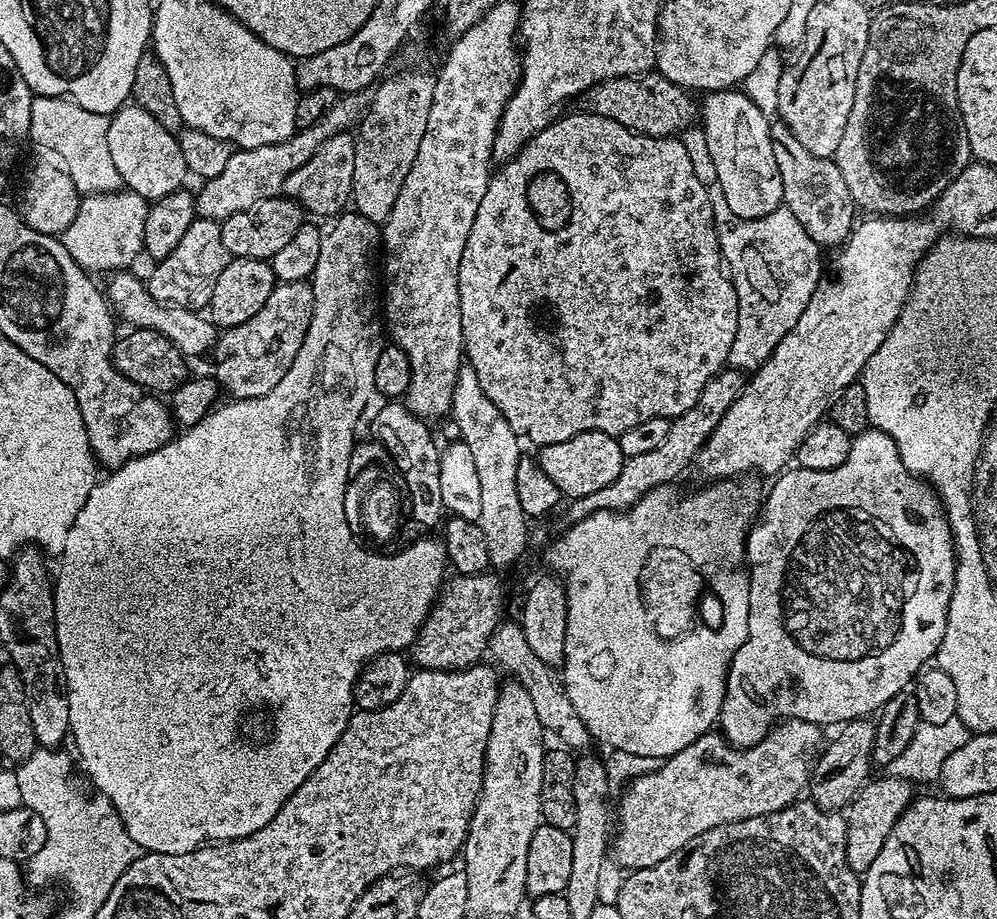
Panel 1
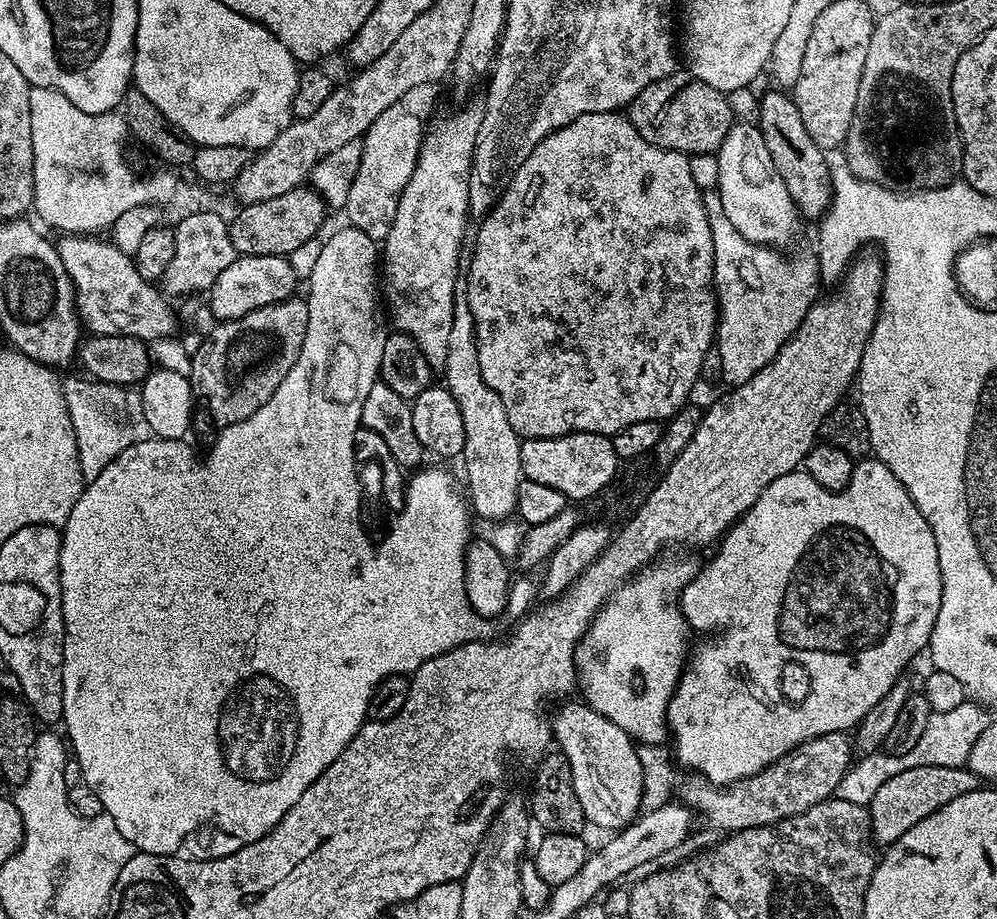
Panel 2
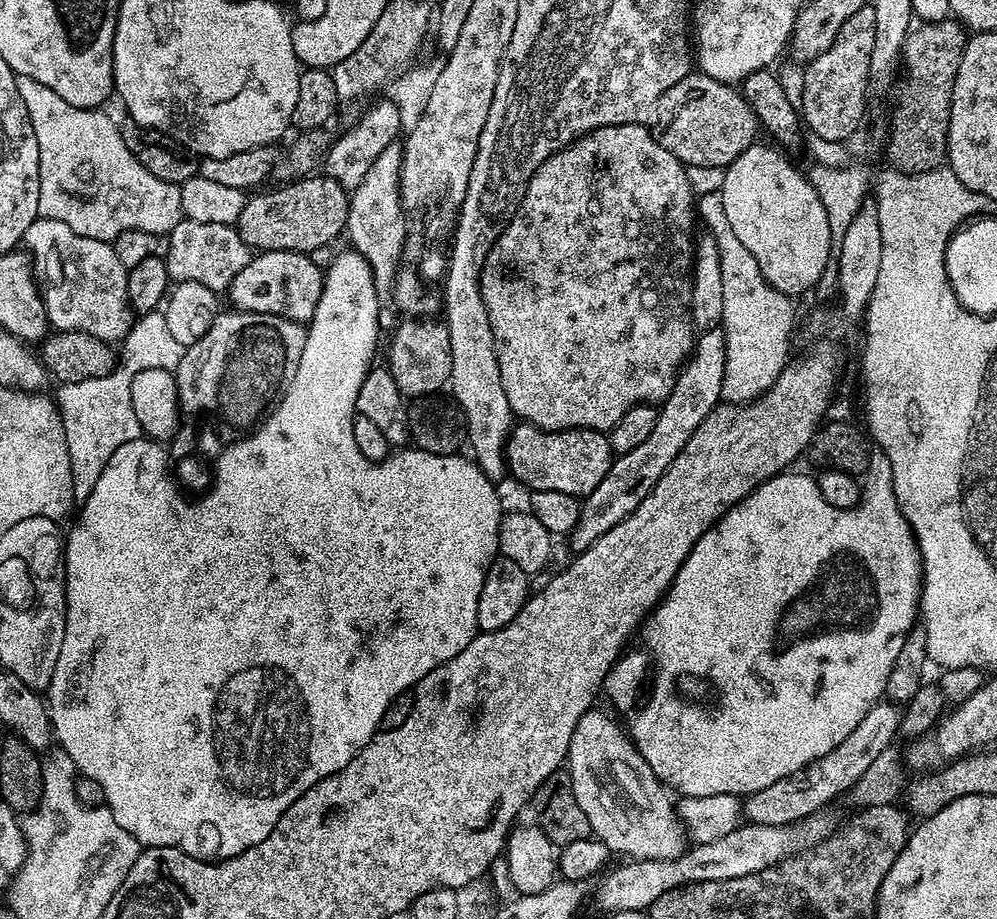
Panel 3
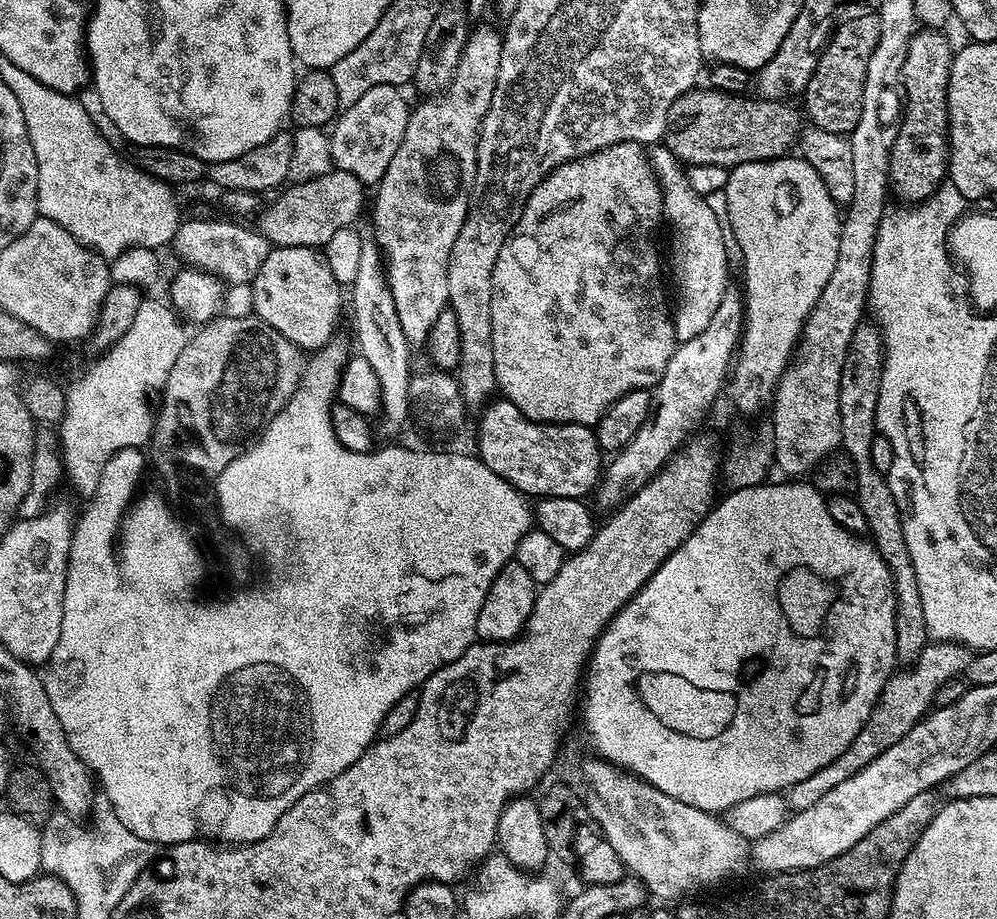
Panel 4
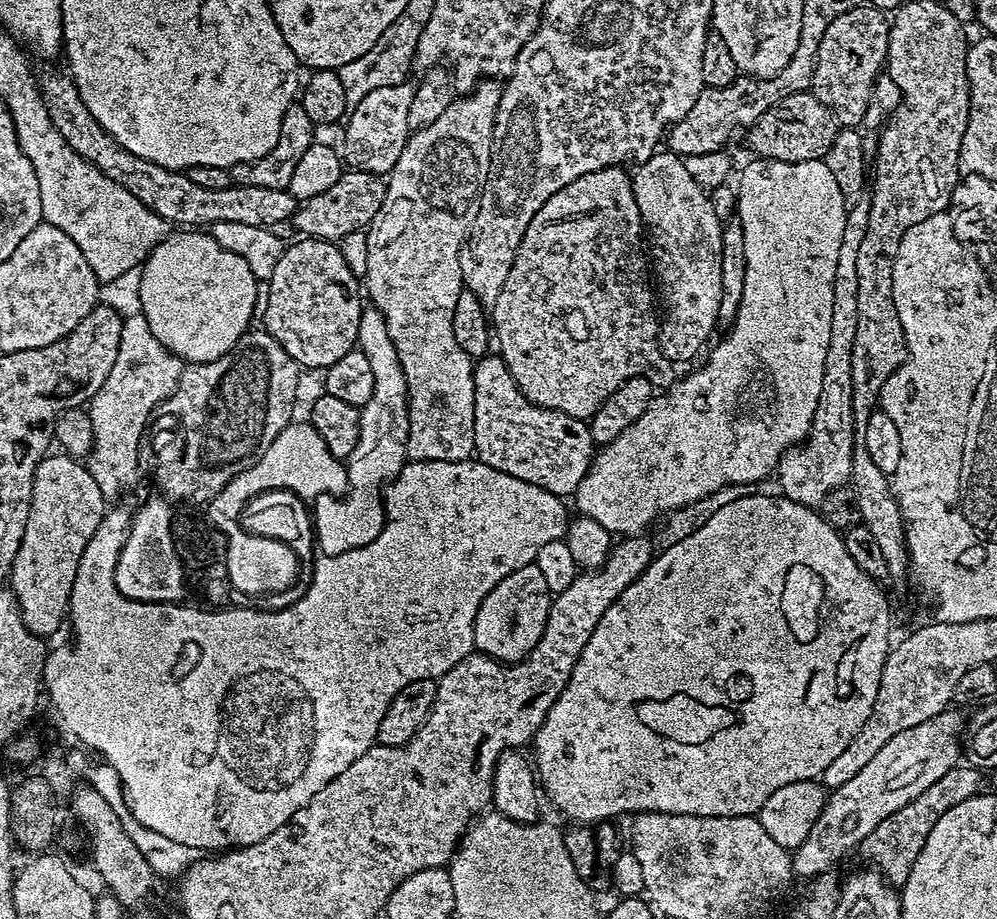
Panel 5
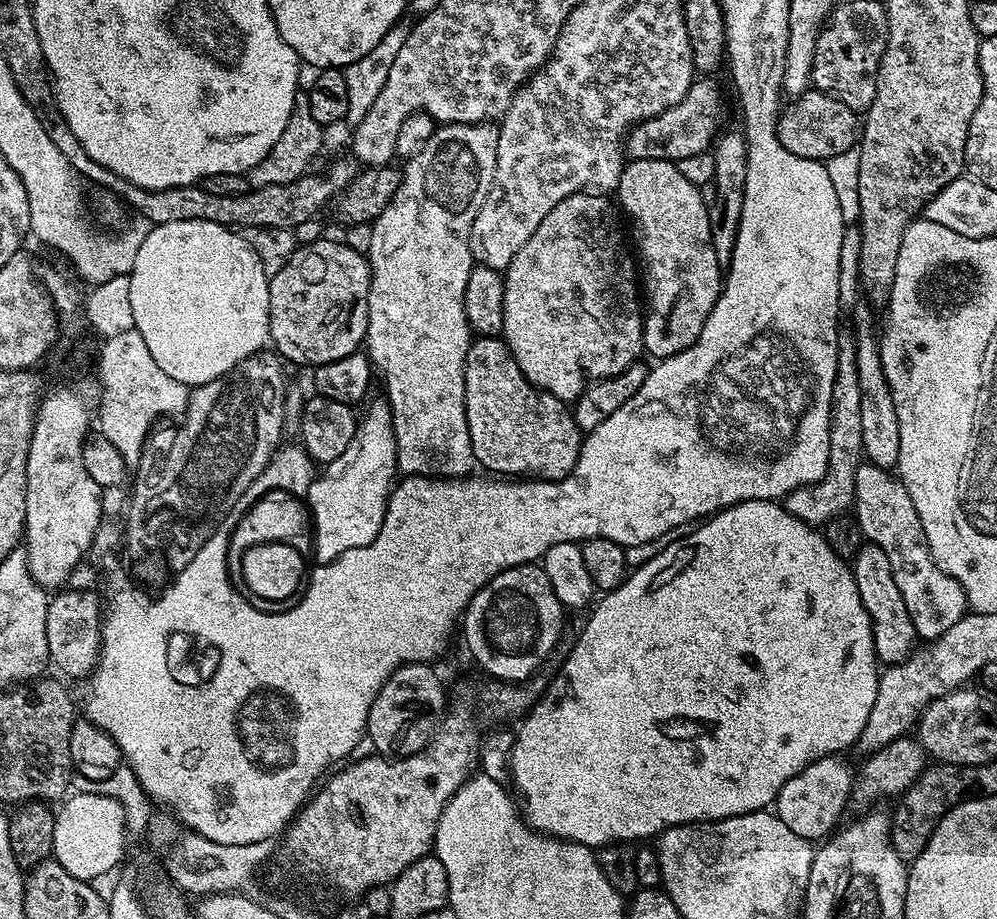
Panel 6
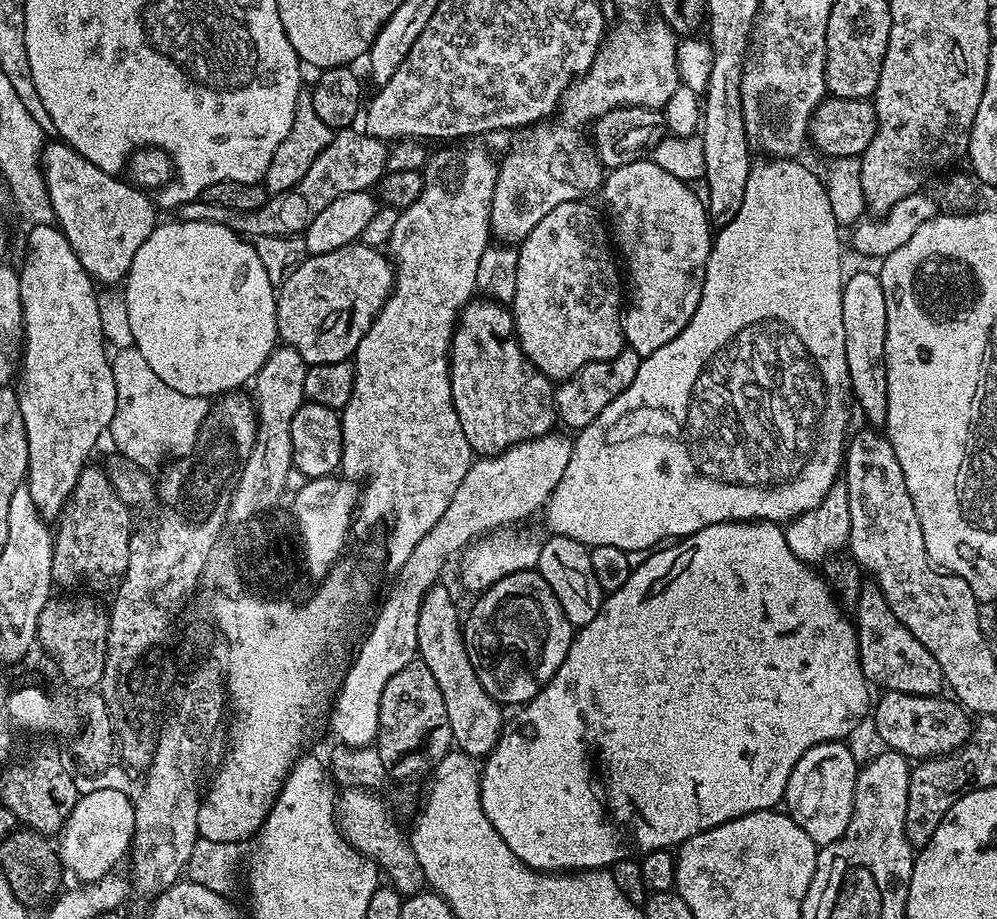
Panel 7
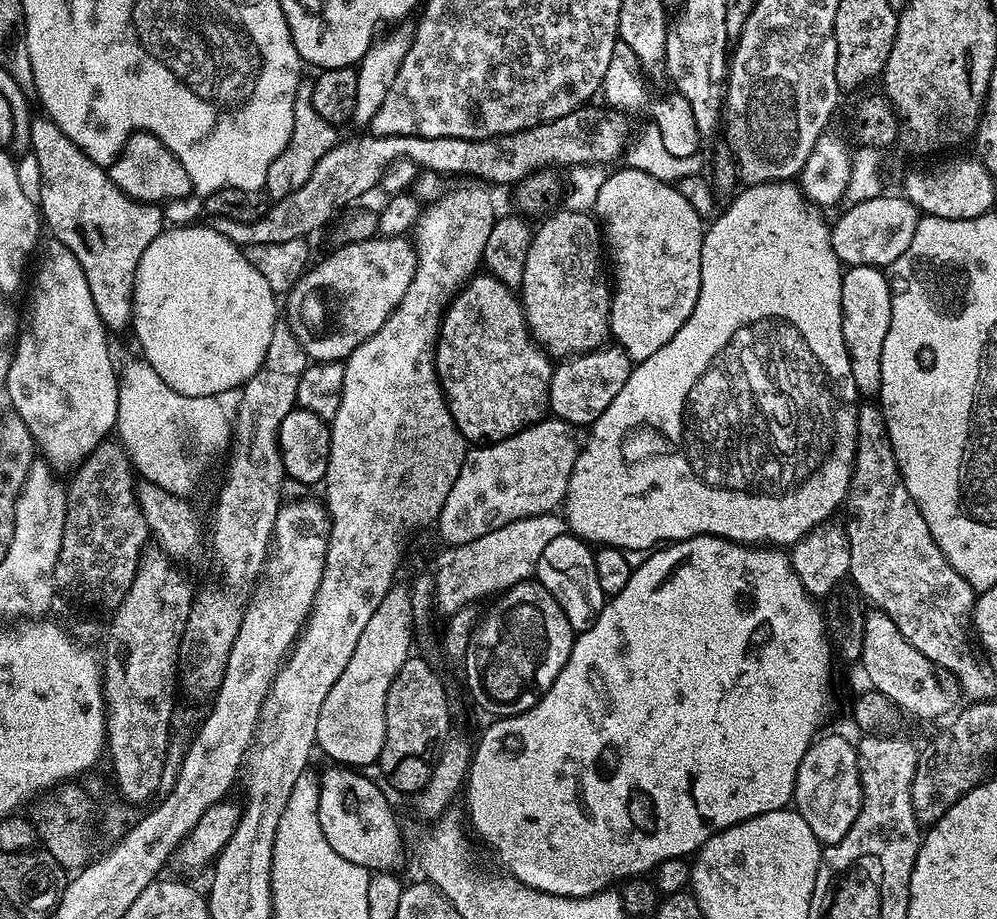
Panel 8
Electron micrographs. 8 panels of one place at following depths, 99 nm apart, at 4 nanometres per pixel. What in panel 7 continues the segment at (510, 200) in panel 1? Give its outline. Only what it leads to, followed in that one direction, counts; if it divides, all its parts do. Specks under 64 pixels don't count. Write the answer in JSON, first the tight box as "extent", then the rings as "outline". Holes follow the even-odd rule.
{"extent":[510,200,626,382],"outline":[[[584,200],[562,202],[562,206],[554,206],[554,210],[550,210],[550,214],[546,214],[546,218],[542,218],[542,222],[538,222],[538,226],[534,226],[528,237],[518,244],[518,290],[514,290],[510,305],[512,321],[516,324],[516,339],[528,361],[553,382],[568,380],[582,370],[582,366],[595,360],[606,362],[626,346],[622,288],[620,292],[622,272],[614,255],[605,217],[601,216]]]}

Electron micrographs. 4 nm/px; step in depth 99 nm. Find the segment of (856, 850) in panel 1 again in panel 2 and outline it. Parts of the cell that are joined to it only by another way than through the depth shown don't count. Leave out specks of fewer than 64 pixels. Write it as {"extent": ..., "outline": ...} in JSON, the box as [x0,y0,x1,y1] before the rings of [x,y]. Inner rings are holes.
{"extent":[870,766,981,846],"outline":[[[916,766],[914,769],[903,770],[894,778],[886,781],[875,794],[870,811],[872,813],[872,839],[877,845],[887,846],[894,843],[910,826],[918,826],[922,818],[930,818],[934,810],[942,810],[946,802],[954,802],[954,798],[962,798],[962,794],[972,792],[981,787],[979,776],[963,766]]]}

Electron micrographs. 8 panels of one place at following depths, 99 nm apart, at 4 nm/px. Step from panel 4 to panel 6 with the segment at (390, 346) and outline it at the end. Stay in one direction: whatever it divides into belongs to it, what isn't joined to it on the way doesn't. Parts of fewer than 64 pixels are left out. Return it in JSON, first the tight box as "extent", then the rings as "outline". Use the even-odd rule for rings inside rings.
{"extent":[306,400,398,562],"outline":[[[376,400],[365,410],[364,416],[362,412],[350,446],[346,446],[346,451],[334,458],[334,462],[323,465],[321,472],[324,473],[317,480],[315,477],[309,483],[306,503],[314,529],[315,559],[327,562],[346,550],[374,542],[382,528],[388,497],[398,476],[392,411],[388,409],[387,401]]]}

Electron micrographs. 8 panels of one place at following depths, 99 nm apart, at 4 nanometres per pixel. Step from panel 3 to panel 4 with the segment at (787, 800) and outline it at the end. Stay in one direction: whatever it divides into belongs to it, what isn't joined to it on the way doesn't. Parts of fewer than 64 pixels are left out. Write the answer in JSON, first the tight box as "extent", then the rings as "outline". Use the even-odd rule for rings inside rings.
{"extent":[786,640,969,813],"outline":[[[951,640],[928,643],[914,663],[900,670],[904,672],[897,671],[888,681],[870,718],[862,726],[862,730],[858,730],[854,742],[850,742],[850,746],[846,746],[846,750],[842,750],[842,754],[838,754],[838,758],[834,758],[830,766],[822,766],[818,774],[810,774],[810,778],[802,778],[802,782],[786,790],[789,809],[793,813],[798,813],[806,810],[806,806],[814,806],[814,802],[818,802],[818,798],[823,798],[829,790],[834,790],[834,786],[846,782],[846,778],[854,778],[854,774],[858,774],[858,770],[862,770],[870,762],[874,762],[878,754],[890,750],[890,746],[894,746],[898,738],[905,736],[917,722],[928,715],[940,687],[947,680],[957,679],[963,673],[969,659],[969,649],[962,644],[954,644]]]}

